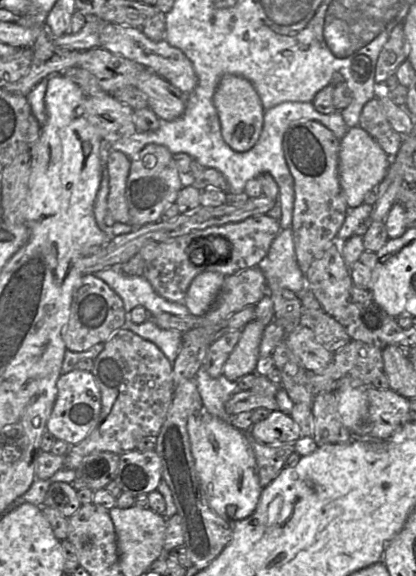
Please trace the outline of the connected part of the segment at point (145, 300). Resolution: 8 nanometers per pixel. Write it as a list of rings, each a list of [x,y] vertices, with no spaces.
[[[108,268],[94,273],[103,280],[122,299],[126,313],[136,306],[144,307],[150,317],[169,313],[178,317],[192,315],[185,304],[168,301],[158,295],[143,276],[130,276],[117,268]]]

